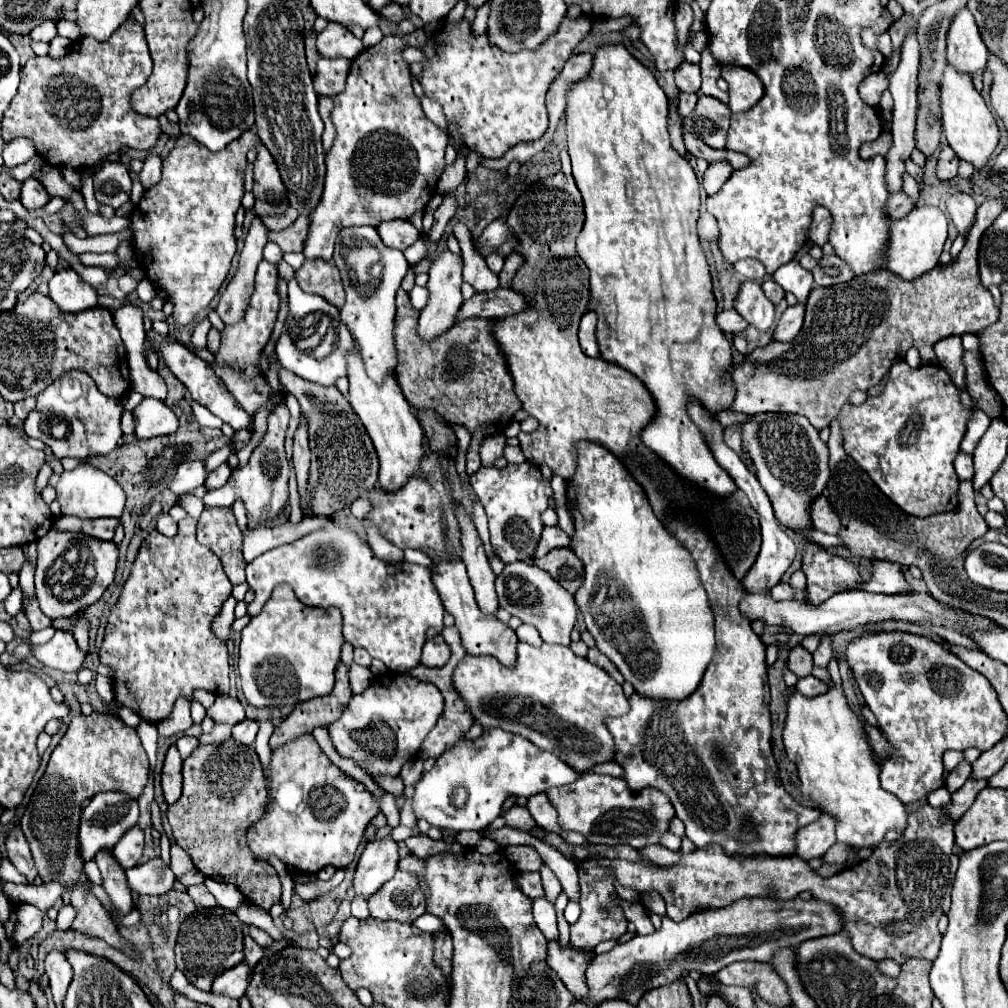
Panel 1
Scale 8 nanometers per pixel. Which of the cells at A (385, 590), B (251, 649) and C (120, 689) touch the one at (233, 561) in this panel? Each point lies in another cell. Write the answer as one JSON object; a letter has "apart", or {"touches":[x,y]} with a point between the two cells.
{"A":{"touches":[245,572]},"B":"apart","C":{"touches":[213,552]}}

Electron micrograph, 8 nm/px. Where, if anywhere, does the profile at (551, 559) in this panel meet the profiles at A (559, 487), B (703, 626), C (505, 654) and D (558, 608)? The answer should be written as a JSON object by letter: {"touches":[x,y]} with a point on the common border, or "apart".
{"A":"apart","B":{"touches":[583,567]},"C":"apart","D":{"touches":[553,578]}}

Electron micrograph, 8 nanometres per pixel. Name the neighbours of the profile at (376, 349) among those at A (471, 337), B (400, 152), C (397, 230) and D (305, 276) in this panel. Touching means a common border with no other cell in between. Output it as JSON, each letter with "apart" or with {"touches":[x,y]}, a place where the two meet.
{"A":{"touches":[394,332]},"B":{"touches":[349,227]},"C":{"touches":[384,243]},"D":{"touches":[341,282]}}

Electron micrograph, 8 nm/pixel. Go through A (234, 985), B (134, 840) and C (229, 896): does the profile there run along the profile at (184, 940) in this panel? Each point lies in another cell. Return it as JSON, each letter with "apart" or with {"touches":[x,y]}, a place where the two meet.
{"A":{"touches":[224,971]},"B":"apart","C":{"touches":[225,907]}}

